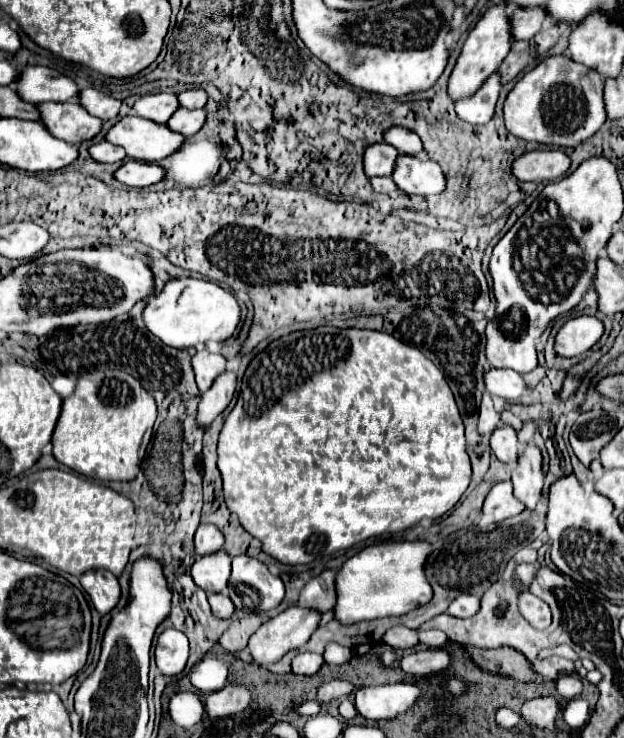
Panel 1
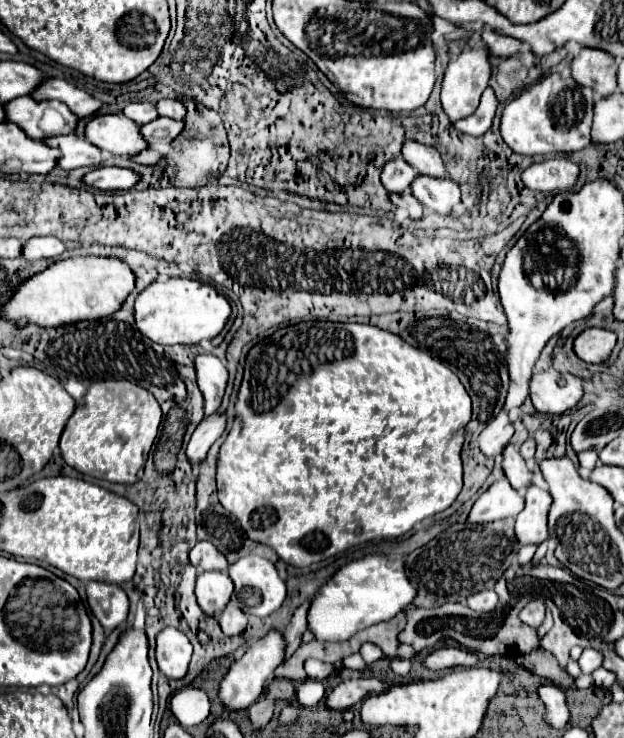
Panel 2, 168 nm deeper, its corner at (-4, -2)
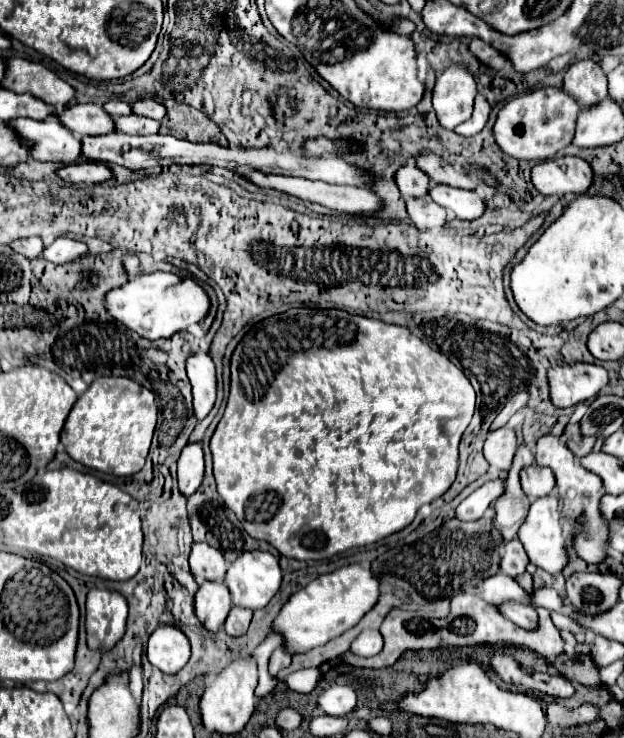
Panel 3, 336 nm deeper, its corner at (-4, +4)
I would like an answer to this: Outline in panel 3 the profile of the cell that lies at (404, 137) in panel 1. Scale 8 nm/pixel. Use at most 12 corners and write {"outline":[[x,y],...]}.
{"outline":[[439,155],[417,157],[435,183],[475,191],[477,183]]}

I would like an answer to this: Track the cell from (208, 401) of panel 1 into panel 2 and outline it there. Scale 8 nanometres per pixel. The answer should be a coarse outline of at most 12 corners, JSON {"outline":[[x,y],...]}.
{"outline":[[225,413],[205,417],[191,435],[187,457],[199,463],[225,431]]}

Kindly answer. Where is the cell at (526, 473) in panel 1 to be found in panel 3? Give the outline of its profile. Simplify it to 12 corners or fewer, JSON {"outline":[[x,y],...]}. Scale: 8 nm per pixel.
{"outline":[[559,501],[531,503],[519,529],[531,563],[561,573],[569,545]]}

